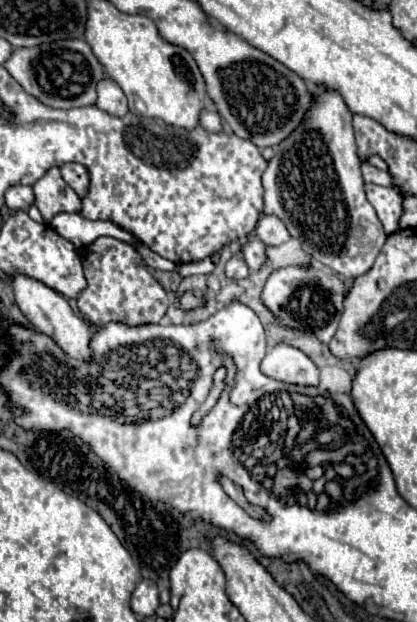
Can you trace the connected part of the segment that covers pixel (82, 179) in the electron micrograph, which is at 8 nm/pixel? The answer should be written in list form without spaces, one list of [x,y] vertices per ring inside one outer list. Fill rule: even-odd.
[[[64,164],[60,168],[62,178],[66,180],[68,186],[72,186],[72,190],[76,190],[78,196],[86,196],[88,194],[88,168],[84,164]]]

